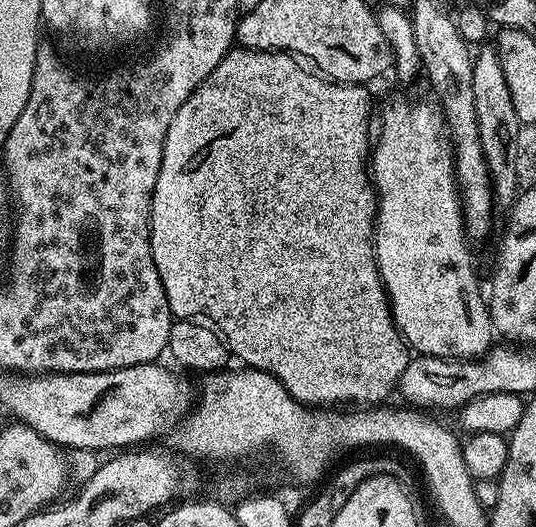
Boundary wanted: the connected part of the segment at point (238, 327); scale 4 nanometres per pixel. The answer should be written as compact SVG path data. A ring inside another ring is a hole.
M234 46L211 70L211 74L204 82L197 87L175 110L175 118L171 118L171 126L167 126L167 138L163 146L163 162L159 166L159 178L155 182L153 191L153 201L149 211L149 241L151 242L151 258L155 262L155 270L159 270L159 278L163 282L163 290L167 294L169 309L177 318L207 318L208 323L216 327L221 333L230 353L234 357L238 356L242 365L250 368L258 368L261 372L269 372L274 381L284 391L290 392L300 404L306 406L337 406L340 400L358 400L361 406L381 406L386 403L389 395L398 391L403 370L407 370L411 359L411 349L405 340L401 337L400 330L393 321L393 312L389 308L389 296L385 293L385 288L381 284L381 275L377 269L377 257L373 251L373 229L377 222L377 193L374 189L371 179L371 172L367 165L371 160L371 128L369 132L369 119L374 119L375 104L369 97L370 89L364 84L335 84L320 75L314 74L298 57L287 52L256 52L250 48Z

